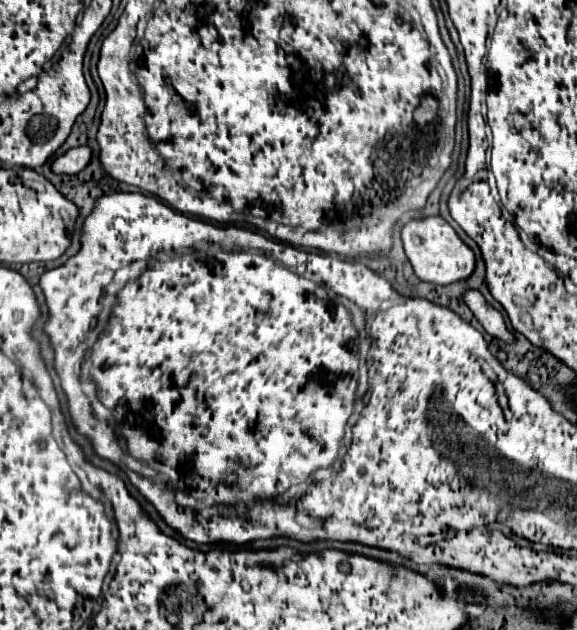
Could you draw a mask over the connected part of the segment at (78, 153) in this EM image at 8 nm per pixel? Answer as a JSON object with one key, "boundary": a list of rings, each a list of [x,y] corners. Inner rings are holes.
{"boundary":[[[75,147],[75,149],[69,149],[65,155],[57,157],[51,165],[53,173],[59,173],[59,175],[73,175],[73,173],[79,173],[83,171],[89,161],[91,161],[91,147]]]}

